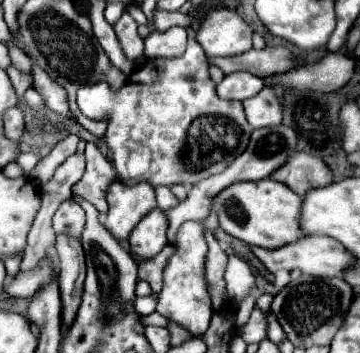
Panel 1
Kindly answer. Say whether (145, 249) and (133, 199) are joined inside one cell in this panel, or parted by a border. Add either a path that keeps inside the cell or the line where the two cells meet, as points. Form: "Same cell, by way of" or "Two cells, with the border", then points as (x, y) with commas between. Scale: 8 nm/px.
Two cells, with the border (126, 243), (131, 232), (135, 230), (136, 225), (157, 207)

